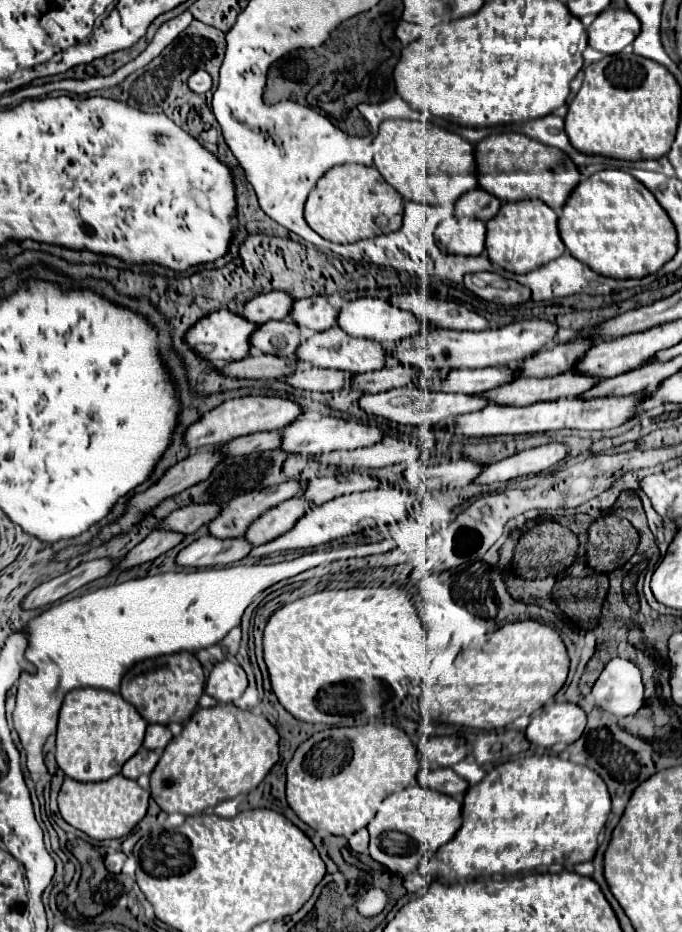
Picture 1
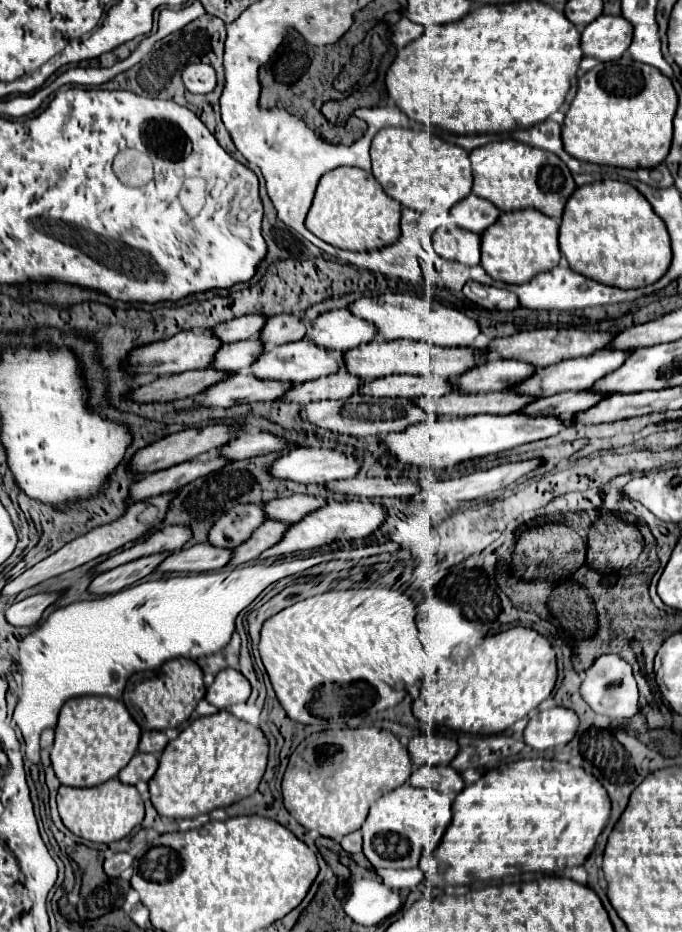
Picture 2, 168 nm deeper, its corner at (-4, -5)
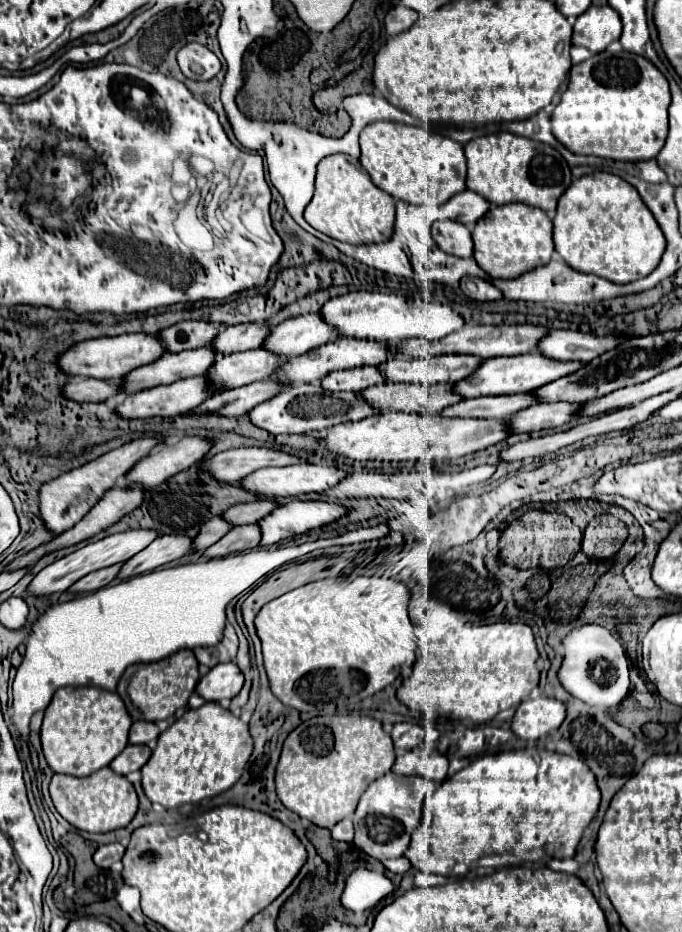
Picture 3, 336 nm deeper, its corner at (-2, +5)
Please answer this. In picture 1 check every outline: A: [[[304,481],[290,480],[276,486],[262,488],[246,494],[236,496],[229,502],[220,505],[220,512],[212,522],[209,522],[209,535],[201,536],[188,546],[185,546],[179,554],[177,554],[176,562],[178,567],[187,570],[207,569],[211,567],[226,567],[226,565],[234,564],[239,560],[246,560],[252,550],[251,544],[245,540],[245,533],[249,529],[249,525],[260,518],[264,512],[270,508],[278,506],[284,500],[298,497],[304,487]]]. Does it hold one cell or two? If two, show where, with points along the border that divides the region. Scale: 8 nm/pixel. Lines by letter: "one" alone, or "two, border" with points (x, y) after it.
A: two, border (209, 535), (221, 539), (244, 537)

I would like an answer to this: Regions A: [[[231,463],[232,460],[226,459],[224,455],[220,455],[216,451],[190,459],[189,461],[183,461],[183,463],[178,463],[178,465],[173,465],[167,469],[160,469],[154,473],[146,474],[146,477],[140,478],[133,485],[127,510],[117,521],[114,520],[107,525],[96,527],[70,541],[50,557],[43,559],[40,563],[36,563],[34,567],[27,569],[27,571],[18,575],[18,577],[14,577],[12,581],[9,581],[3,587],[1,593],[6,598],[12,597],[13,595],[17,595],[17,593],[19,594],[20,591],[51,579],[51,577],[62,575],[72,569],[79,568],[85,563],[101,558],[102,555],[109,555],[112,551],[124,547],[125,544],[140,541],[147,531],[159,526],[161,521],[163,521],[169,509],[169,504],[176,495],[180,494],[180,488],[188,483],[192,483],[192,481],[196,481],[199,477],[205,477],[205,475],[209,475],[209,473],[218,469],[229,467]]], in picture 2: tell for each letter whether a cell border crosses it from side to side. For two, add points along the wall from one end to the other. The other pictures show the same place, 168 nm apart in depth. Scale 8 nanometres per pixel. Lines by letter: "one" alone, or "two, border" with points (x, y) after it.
A: two, border (179, 490), (160, 492), (130, 503)

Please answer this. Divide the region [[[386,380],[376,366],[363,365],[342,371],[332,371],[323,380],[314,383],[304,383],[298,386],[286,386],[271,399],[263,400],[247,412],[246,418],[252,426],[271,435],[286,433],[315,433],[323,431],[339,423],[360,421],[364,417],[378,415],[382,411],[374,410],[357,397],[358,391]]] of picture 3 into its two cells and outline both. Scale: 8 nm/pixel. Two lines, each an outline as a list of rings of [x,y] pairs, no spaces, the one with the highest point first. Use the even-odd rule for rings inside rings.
[[[363,365],[342,371],[332,371],[320,380],[323,389],[329,392],[357,393],[386,380],[376,366]]]
[[[320,381],[304,383],[298,386],[286,386],[271,399],[263,400],[247,412],[246,418],[252,426],[271,435],[286,433],[315,433],[339,423],[360,421],[364,417],[378,415],[382,411],[374,410],[357,397],[357,393],[329,392],[323,389]]]

